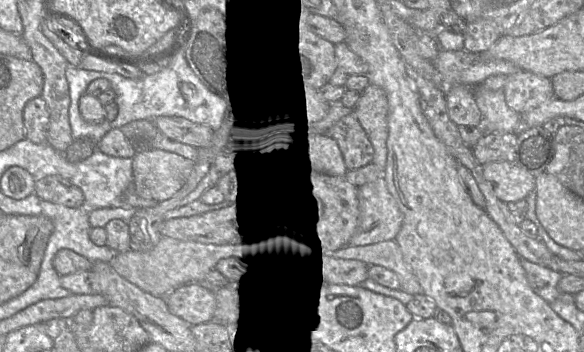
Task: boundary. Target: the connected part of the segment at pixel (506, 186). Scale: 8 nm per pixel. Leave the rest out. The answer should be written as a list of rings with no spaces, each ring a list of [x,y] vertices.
[[[495,161],[484,164],[483,175],[490,183],[497,198],[505,203],[526,199],[531,191],[536,191],[536,178],[516,163]]]

